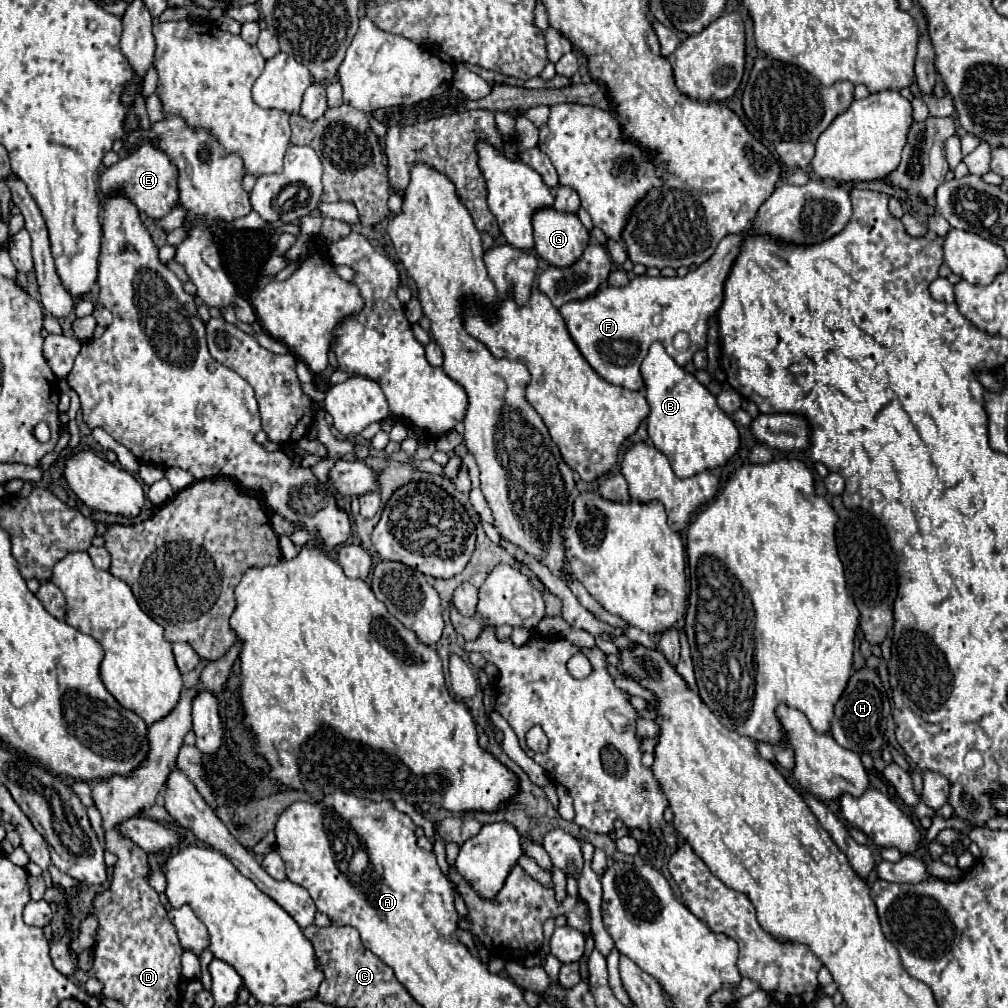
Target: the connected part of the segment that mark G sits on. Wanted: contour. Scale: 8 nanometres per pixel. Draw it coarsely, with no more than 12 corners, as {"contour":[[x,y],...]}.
{"contour":[[544,208],[534,214],[542,260],[572,266],[588,246],[576,214]]}

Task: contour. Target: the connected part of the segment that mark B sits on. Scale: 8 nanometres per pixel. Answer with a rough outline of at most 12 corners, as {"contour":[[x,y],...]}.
{"contour":[[650,346],[648,436],[678,478],[740,448],[716,398]]}

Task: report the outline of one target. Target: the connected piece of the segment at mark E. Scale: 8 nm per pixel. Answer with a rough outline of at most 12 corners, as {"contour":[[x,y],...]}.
{"contour":[[152,142],[100,178],[150,218],[178,206],[178,170]]}

